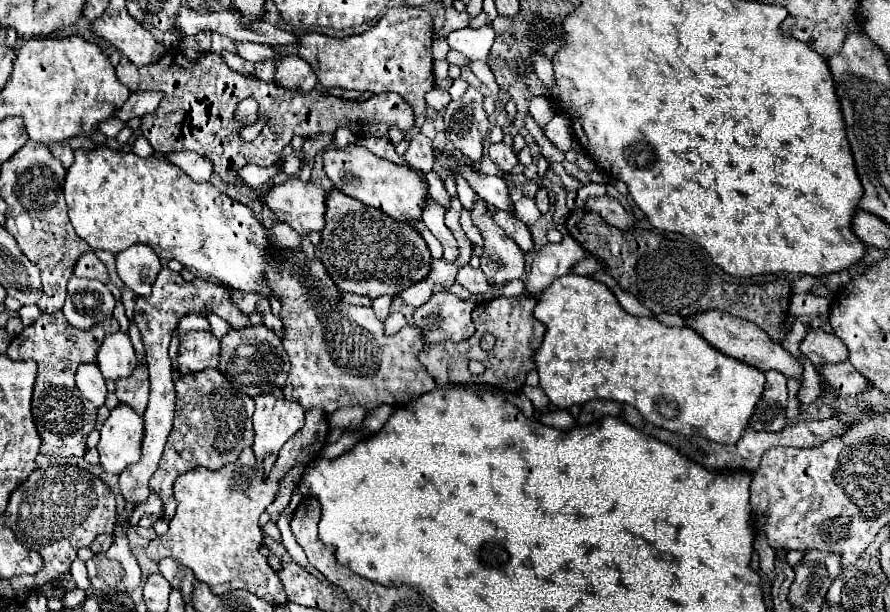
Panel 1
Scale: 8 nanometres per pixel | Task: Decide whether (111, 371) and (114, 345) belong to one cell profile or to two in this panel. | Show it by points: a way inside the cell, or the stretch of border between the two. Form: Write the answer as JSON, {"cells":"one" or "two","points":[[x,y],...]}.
{"cells":"one","points":[[111,357]]}

